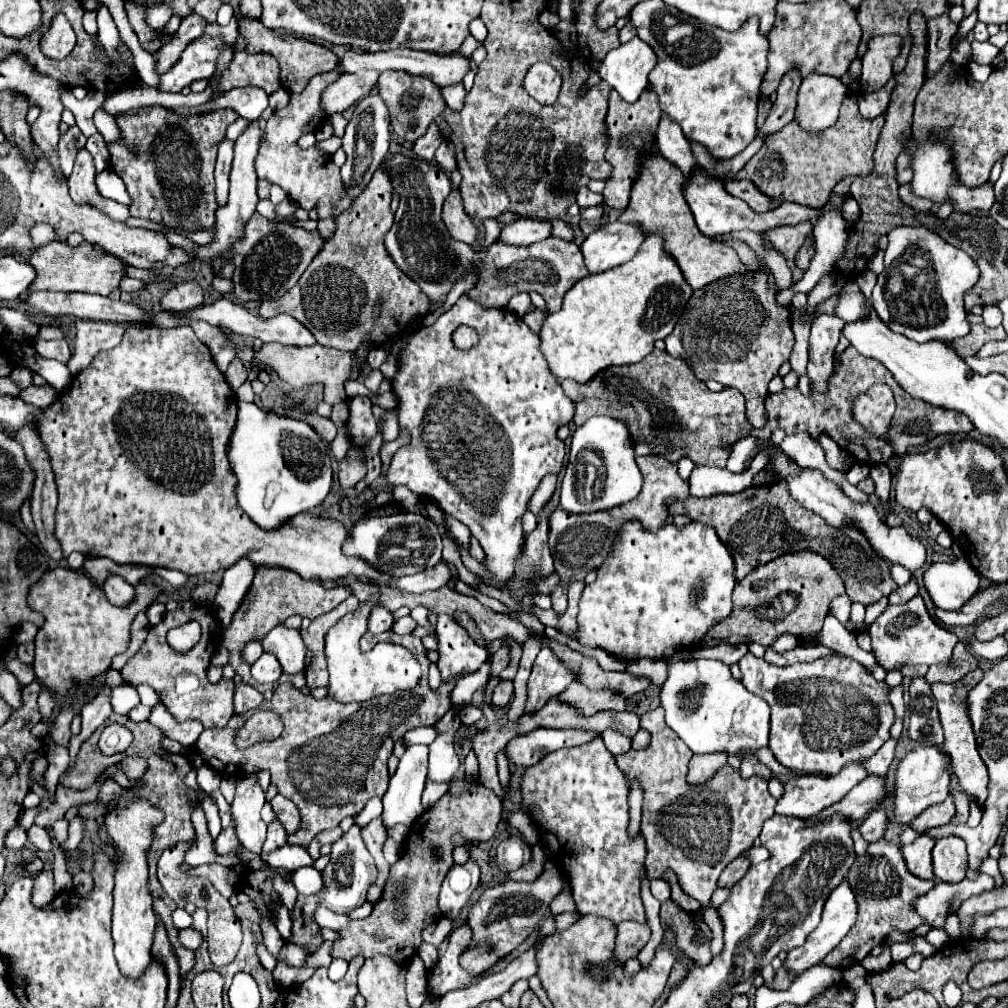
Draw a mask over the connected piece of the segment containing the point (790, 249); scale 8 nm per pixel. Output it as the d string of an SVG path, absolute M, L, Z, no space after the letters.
M801 221L797 225L787 225L787 227L775 227L765 231L765 239L785 257L791 273L793 273L793 283L799 281L803 277L803 271L795 267L793 257L799 251L799 247L803 245L807 233L811 231L811 223L809 221Z

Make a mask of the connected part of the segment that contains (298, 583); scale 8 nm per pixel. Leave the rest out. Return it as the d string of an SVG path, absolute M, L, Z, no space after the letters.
M259 565L255 571L255 579L253 585L249 589L249 593L243 597L239 609L235 611L231 623L227 625L225 633L223 633L223 647L229 651L229 665L235 669L235 673L249 685L261 689L263 685L259 685L253 677L251 677L251 665L243 661L243 649L247 643L251 641L263 641L263 637L281 621L285 621L291 615L305 615L307 619L315 619L323 613L333 611L333 607L337 607L343 601L343 585L335 587L335 589L325 589L321 585L321 581L317 579L303 579L301 575L297 575L291 569L283 569L283 567L271 567L271 565Z

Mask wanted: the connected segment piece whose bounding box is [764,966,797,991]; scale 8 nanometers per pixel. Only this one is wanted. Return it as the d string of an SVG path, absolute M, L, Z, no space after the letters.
M781 966L778 970L775 971L775 979L772 984L767 984L766 982L764 985L770 989L780 991L788 989L791 983L797 978L796 975L790 975L787 970Z

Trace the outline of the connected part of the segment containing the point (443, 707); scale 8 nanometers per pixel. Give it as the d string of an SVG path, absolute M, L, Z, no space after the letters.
M391 633L389 641L401 643L403 647L407 647L417 661L423 665L423 677L417 685L417 689L413 691L397 691L393 695L379 695L373 697L369 701L363 703L339 703L333 697L325 697L325 699L315 699L311 695L303 695L299 689L291 687L291 683L281 683L275 693L273 699L261 703L259 709L271 709L275 713L281 715L281 721L285 725L281 737L269 742L263 742L247 747L247 749L239 749L233 745L235 739L235 731L245 723L245 719L251 715L249 713L241 713L241 715L233 715L227 723L227 727L217 729L217 731L203 731L195 743L195 751L205 759L205 763L223 773L223 775L241 775L241 773L249 773L249 769L267 769L271 773L271 783L277 785L279 793L285 795L287 799L291 799L301 815L301 825L295 833L287 835L287 845L299 845L299 847L307 847L311 843L311 839L325 831L325 829L333 829L341 823L341 819L359 813L365 803L371 797L383 797L387 791L387 783L389 783L389 771L387 771L387 759L393 753L393 743L397 739L403 737L405 731L413 729L413 727L431 727L435 725L451 707L451 691L455 687L455 683L460 677L443 681L435 691L429 687L427 683L427 667L429 667L429 659L427 659L427 649L423 647L419 637L413 635L405 635L405 637L397 637Z

